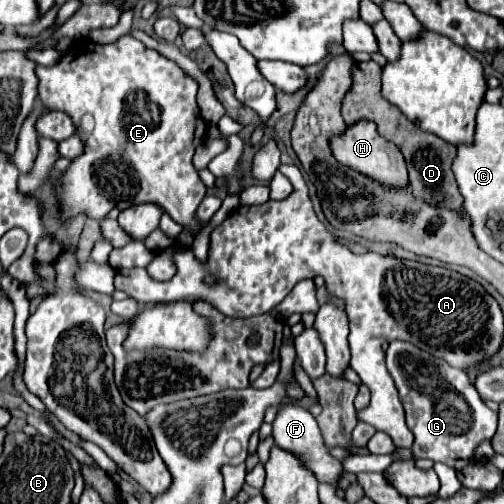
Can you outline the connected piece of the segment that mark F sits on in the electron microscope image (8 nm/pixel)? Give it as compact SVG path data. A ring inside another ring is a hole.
M292 400L282 402L278 408L278 414L274 418L274 424L272 424L272 436L274 436L276 446L290 450L302 458L306 462L306 466L316 474L318 482L328 482L328 484L336 486L336 480L342 474L342 464L328 454L328 448L324 446L316 418L306 408L302 408L298 402L292 402Z

